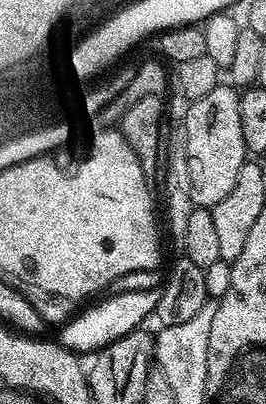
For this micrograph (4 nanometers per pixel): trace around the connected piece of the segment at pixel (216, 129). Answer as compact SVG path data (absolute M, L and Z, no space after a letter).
M220 83L209 91L209 95L190 102L187 106L187 122L181 126L182 132L191 134L191 151L195 162L207 165L207 179L209 179L209 165L243 165L249 154L245 147L245 135L241 135L241 103L240 90L230 83Z

